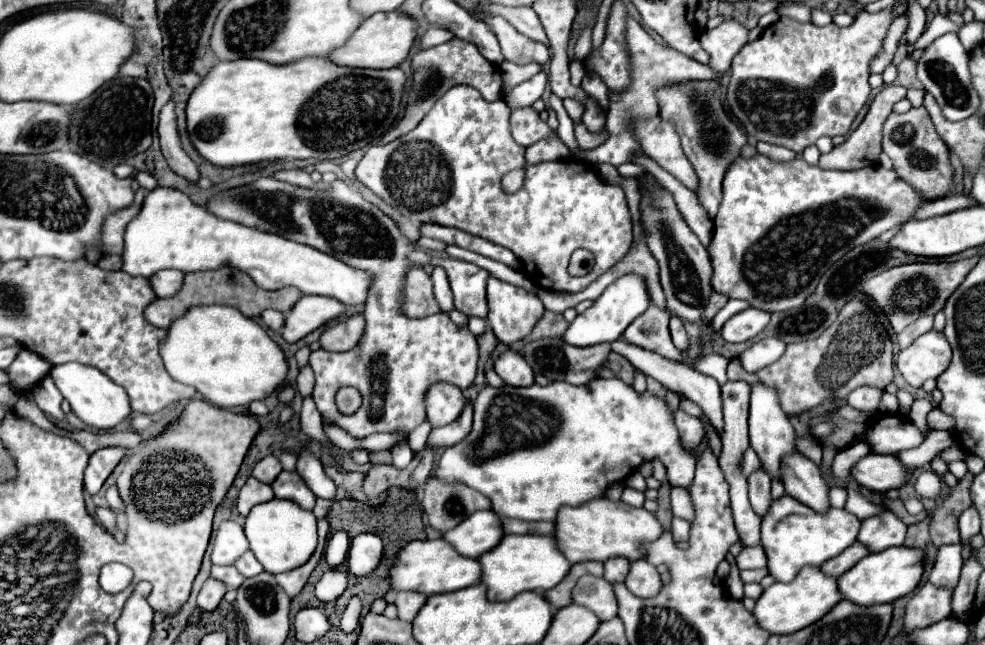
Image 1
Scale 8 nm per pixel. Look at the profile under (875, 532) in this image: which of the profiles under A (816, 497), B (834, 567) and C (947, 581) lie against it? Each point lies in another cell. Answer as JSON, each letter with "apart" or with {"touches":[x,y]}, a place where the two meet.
{"A":"apart","B":{"touches":[864,545]},"C":"apart"}

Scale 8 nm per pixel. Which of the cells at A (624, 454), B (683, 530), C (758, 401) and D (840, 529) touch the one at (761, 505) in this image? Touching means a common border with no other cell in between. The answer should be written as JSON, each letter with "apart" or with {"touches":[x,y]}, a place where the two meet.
{"A":"apart","B":"apart","C":{"touches":[768,473]},"D":{"touches":[768,509]}}

